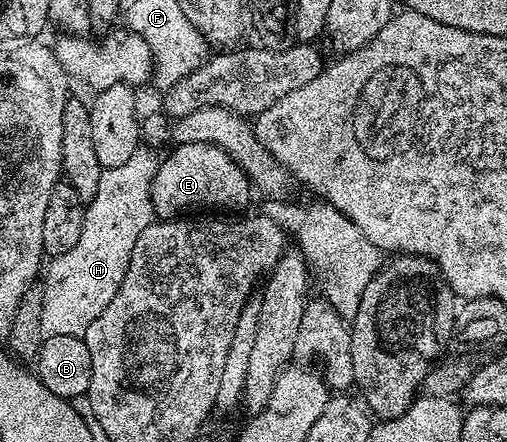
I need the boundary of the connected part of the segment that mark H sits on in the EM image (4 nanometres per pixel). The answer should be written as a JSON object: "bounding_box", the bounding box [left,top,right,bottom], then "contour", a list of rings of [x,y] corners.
{"bounding_box":[41,148,161,337],"contour":[[[140,148],[125,160],[125,164],[117,164],[117,168],[104,170],[101,184],[97,184],[97,192],[86,203],[81,224],[81,236],[77,244],[64,255],[52,257],[46,263],[45,273],[41,278],[44,290],[44,304],[42,305],[41,328],[46,337],[53,336],[82,336],[105,312],[105,304],[117,296],[117,288],[121,288],[121,280],[125,280],[125,272],[129,268],[129,260],[133,256],[133,244],[137,244],[137,236],[145,228],[149,228],[155,218],[155,209],[151,203],[151,185],[153,176],[157,172],[161,161],[160,155],[154,149]]]}

